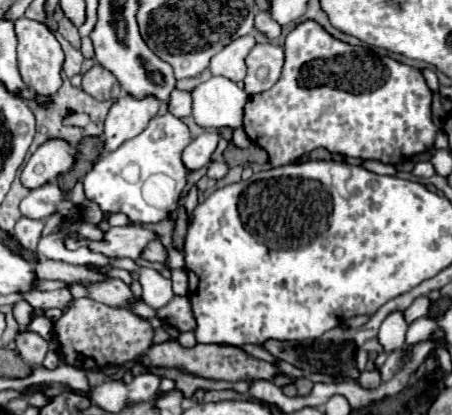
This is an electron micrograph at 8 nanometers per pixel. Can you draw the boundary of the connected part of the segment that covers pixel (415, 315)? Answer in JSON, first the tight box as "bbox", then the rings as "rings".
{"bbox":[405,297,433,323],"rings":[[[417,297],[417,299],[413,301],[413,305],[411,305],[409,309],[405,309],[405,319],[407,319],[407,323],[411,323],[411,321],[415,321],[415,319],[419,319],[419,317],[429,315],[431,303],[433,303],[433,301],[431,301],[429,297]]]}

